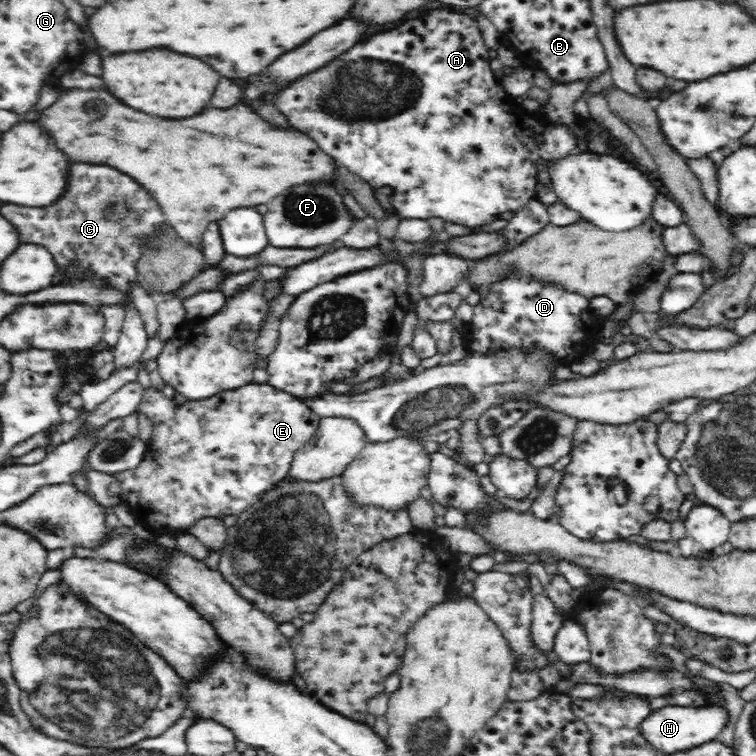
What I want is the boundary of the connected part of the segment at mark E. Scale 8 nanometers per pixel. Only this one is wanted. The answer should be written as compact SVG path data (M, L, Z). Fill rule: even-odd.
M268 382L246 383L232 390L223 390L202 400L187 400L181 405L177 405L172 399L165 397L161 391L151 385L144 389L138 412L146 415L152 422L153 434L146 444L147 449L142 462L132 470L124 470L124 472L114 475L114 478L120 482L120 503L128 507L137 524L144 526L144 528L149 528L152 532L157 532L158 535L164 533L176 535L180 531L187 531L187 528L199 518L214 517L221 519L224 516L240 515L244 510L253 506L267 490L273 489L278 482L285 479L285 474L289 469L294 453L301 446L306 445L312 436L316 434L321 420L320 415L303 398L292 395L288 391L280 389L280 387L274 387Z

